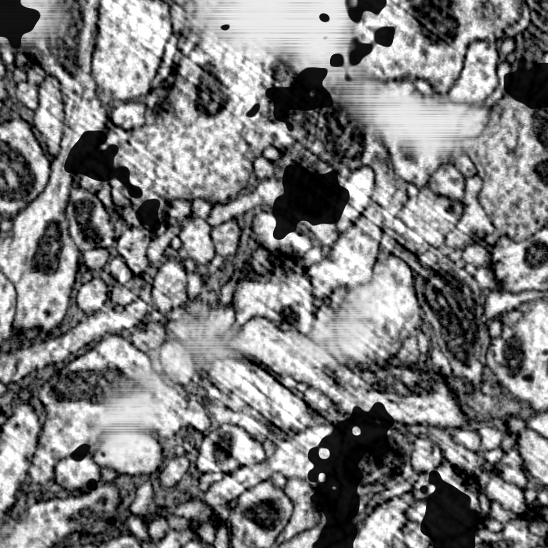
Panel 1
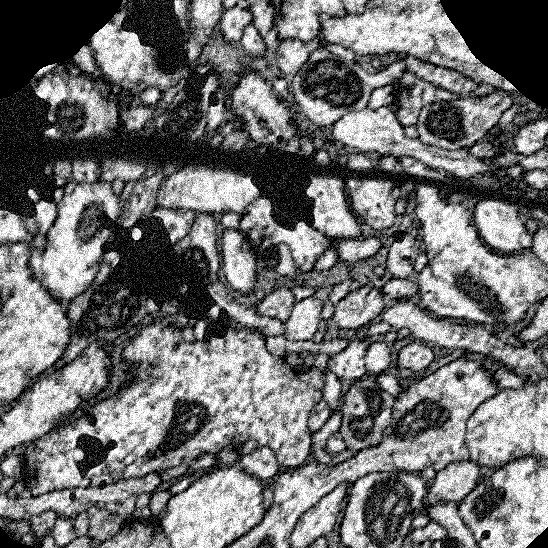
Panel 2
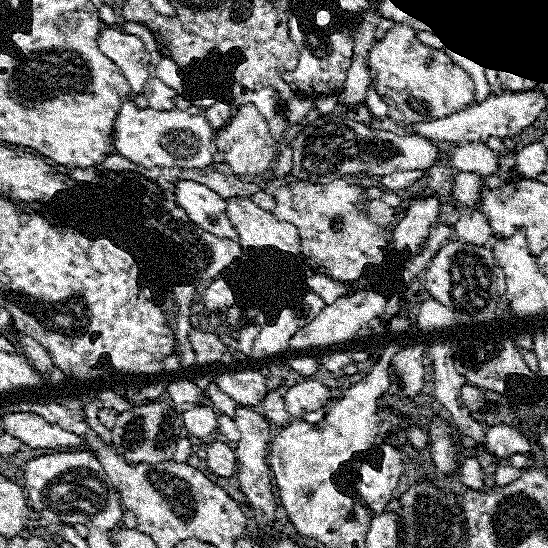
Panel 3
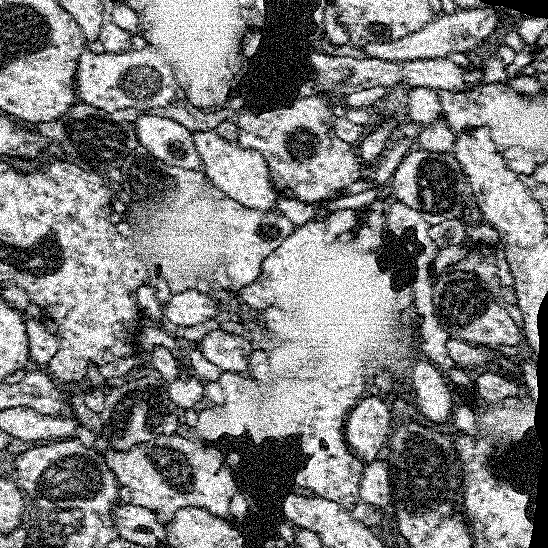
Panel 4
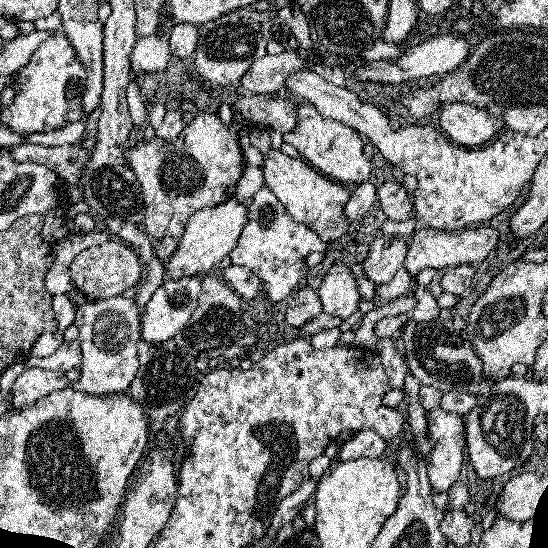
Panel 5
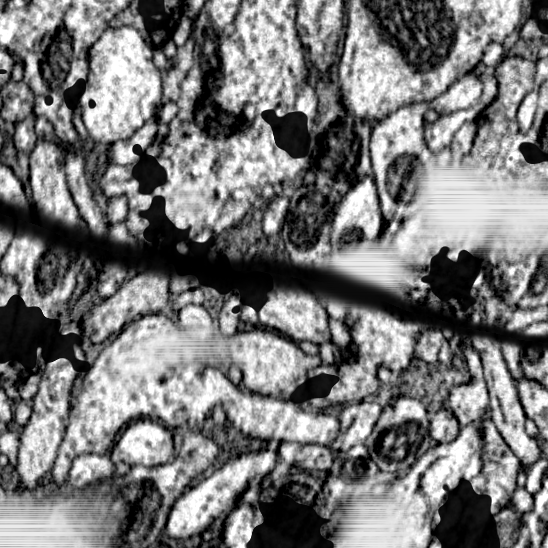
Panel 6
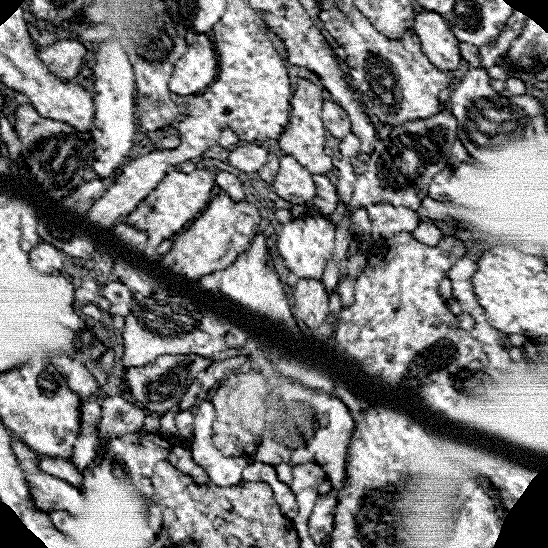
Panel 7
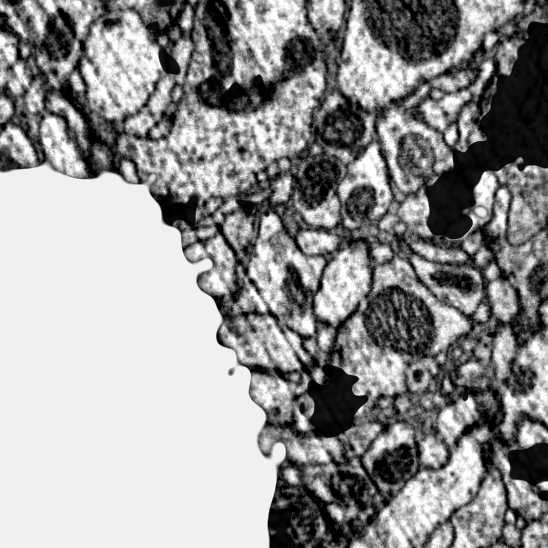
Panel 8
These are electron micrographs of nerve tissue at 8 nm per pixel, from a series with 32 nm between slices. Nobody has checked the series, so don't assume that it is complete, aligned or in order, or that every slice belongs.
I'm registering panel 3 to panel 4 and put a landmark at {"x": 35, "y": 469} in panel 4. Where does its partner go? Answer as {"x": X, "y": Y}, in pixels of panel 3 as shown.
{"x": 40, "y": 478}

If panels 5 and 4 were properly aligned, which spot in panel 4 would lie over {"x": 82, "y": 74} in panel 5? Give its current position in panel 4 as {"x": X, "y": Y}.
{"x": 397, "y": 41}

